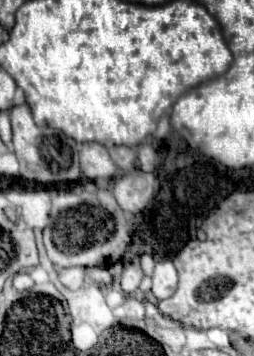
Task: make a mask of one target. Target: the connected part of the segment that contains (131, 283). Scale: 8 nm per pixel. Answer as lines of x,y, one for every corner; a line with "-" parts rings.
134,263
126,265
126,267
124,267
124,273
122,273
122,279
120,279
122,291
128,293
128,295
134,293
134,291
138,291
138,285
140,285
142,277
144,277
144,273
142,273
140,265
134,265

